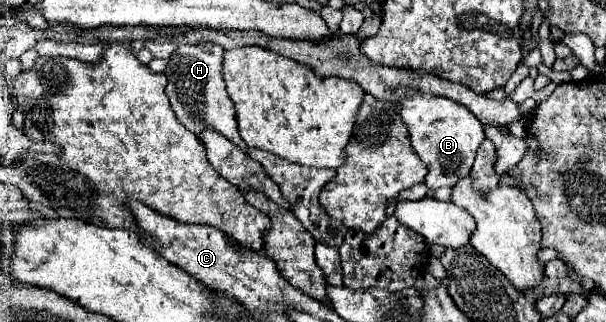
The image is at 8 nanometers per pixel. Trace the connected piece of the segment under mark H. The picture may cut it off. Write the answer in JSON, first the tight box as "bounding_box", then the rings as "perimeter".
{"bounding_box":[165,44,247,150],"perimeter":[[[183,44],[179,46],[165,68],[167,76],[167,96],[171,100],[173,112],[189,128],[193,134],[197,134],[209,124],[209,128],[221,132],[225,138],[235,142],[241,150],[247,150],[247,144],[241,140],[237,132],[237,122],[235,122],[235,108],[233,102],[225,90],[223,74],[221,74],[221,62],[223,62],[223,48],[217,44]]]}

